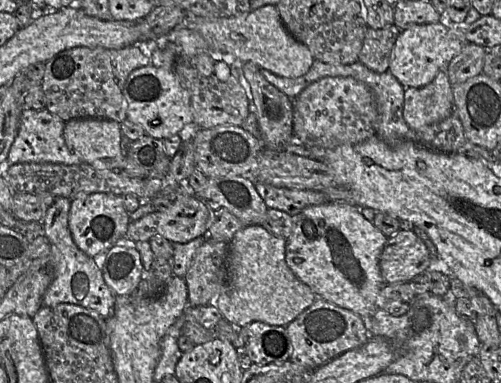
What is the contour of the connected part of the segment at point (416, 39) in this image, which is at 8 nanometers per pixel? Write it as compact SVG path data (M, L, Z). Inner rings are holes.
M446 21L431 24L411 24L399 33L390 56L389 71L404 88L421 88L431 83L436 75L446 70L450 61L467 42L460 41L447 27Z

